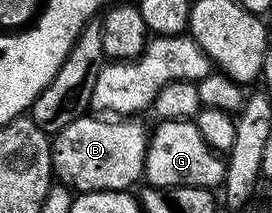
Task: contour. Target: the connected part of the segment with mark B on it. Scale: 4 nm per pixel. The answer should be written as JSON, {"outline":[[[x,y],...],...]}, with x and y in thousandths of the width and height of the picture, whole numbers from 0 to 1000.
{"outline":[[[324,531],[239,587],[239,606],[224,606],[188,653],[199,836],[276,906],[482,887],[507,840],[529,836],[526,756],[540,732],[548,648],[544,601],[533,606],[496,573],[511,568],[474,549],[412,568],[404,554]]]}

